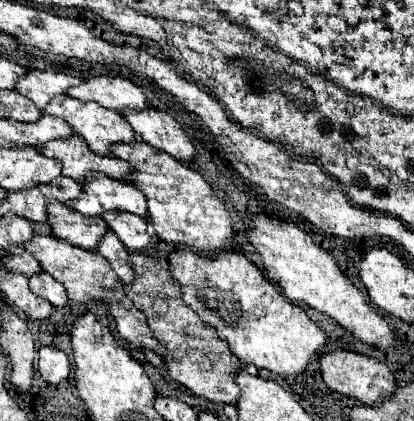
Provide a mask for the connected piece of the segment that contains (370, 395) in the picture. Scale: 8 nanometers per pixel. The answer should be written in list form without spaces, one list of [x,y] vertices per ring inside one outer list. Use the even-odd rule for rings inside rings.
[[[338,349],[338,351],[324,353],[320,357],[320,373],[322,373],[324,383],[332,391],[346,395],[346,397],[352,397],[352,399],[358,399],[358,401],[368,403],[368,405],[376,405],[384,397],[390,397],[390,393],[394,393],[394,389],[396,389],[396,379],[384,363],[376,361],[370,355],[360,355],[354,351]]]

